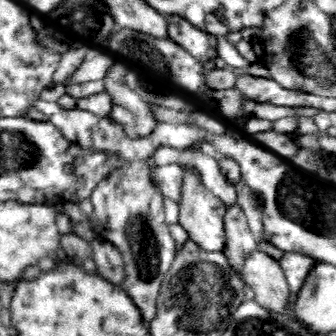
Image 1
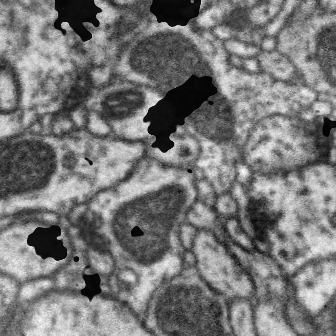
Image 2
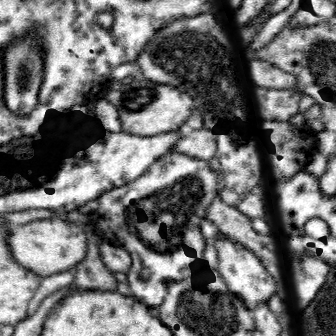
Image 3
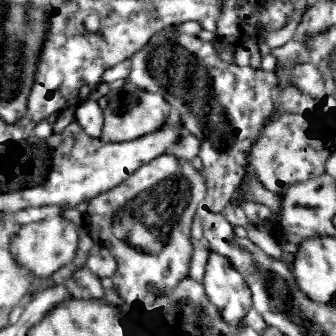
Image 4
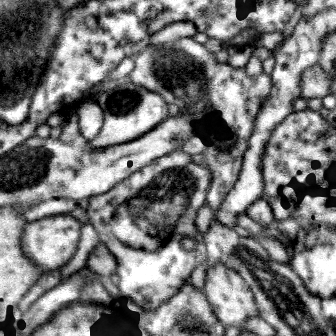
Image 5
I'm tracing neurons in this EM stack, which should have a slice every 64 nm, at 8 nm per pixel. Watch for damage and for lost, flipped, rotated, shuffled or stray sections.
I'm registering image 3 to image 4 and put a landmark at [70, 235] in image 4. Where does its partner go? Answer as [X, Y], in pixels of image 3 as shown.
[80, 232]

